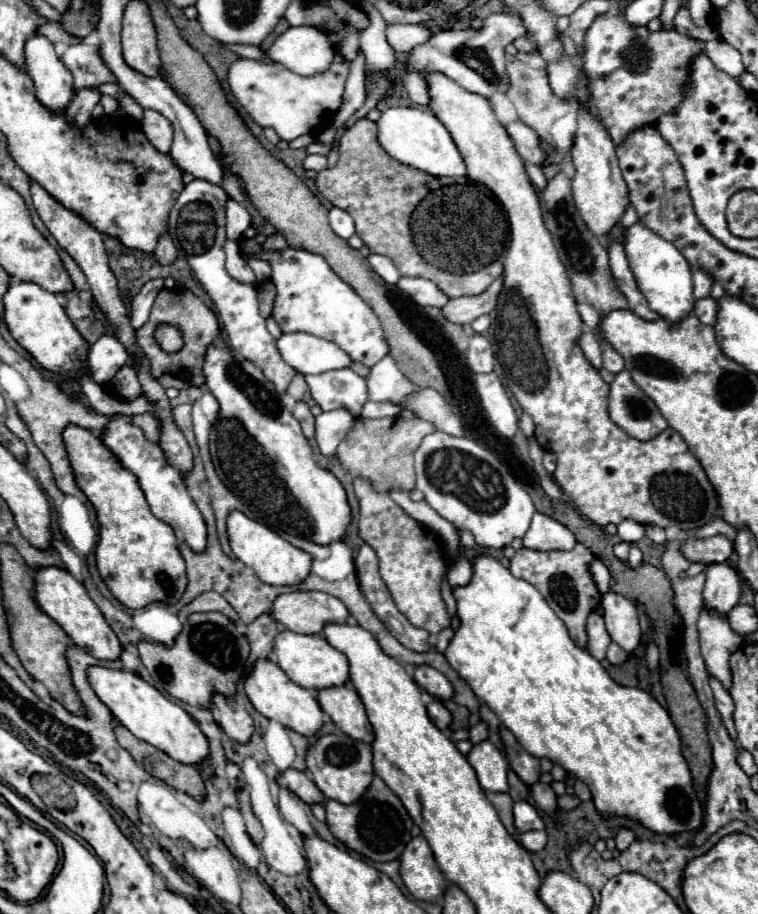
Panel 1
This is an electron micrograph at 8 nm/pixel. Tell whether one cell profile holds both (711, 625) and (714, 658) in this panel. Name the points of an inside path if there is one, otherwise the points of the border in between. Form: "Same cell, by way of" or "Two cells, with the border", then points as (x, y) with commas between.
Same cell, by way of (719, 642)

